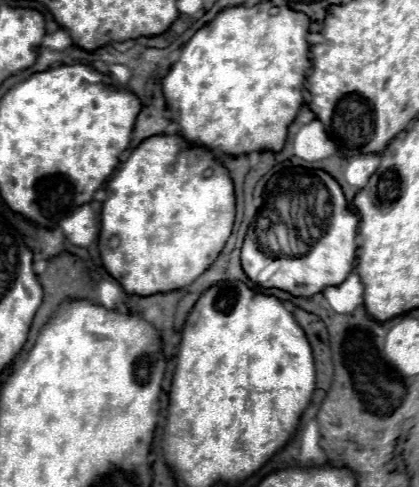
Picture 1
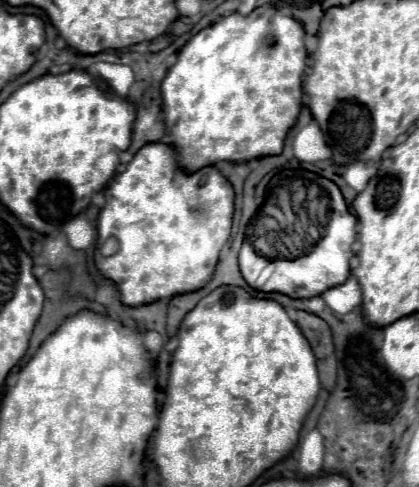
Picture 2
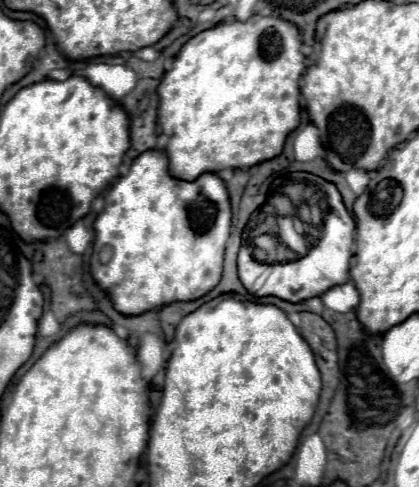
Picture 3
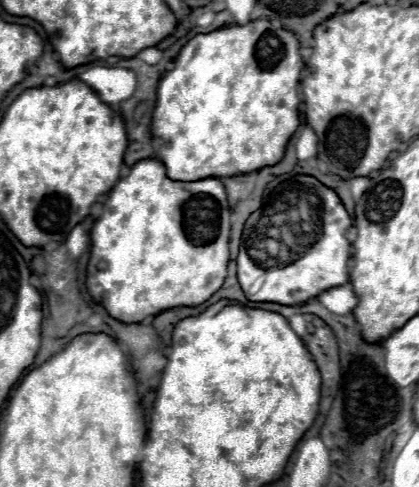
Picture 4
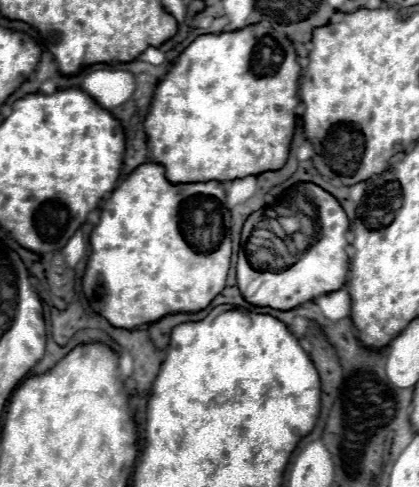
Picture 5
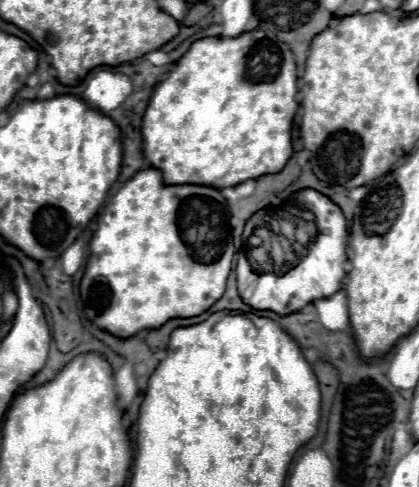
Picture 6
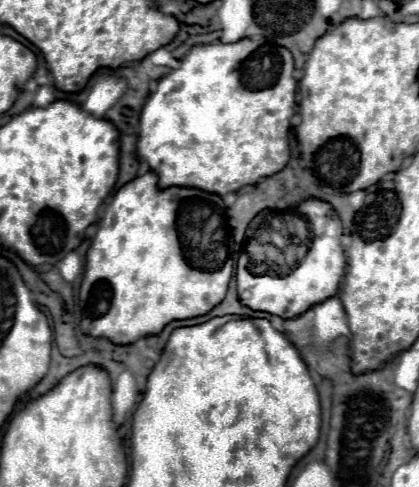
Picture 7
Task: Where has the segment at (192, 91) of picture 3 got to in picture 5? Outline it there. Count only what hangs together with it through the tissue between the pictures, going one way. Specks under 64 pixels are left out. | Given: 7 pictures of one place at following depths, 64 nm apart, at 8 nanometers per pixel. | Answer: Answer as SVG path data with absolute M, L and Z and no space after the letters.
M262 22L246 26L246 28L230 32L230 34L220 32L220 34L198 36L178 56L176 66L166 74L166 78L162 82L158 82L158 86L154 90L150 112L144 120L144 132L146 132L146 138L148 138L150 160L154 164L162 164L166 168L166 180L172 180L172 184L188 184L188 182L200 182L200 180L226 182L226 180L236 180L236 178L246 178L246 176L258 176L258 174L268 172L268 170L280 170L288 160L290 142L292 142L292 134L294 134L294 128L296 128L294 108L298 106L298 98L296 98L298 78L300 78L300 66L296 62L296 52L294 52L292 42L288 38L284 38L282 34L278 34L276 30L272 30L270 26L262 24Z

